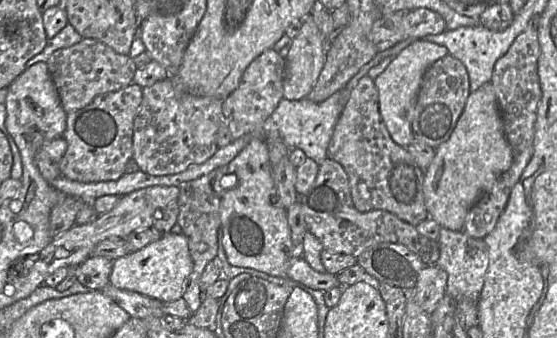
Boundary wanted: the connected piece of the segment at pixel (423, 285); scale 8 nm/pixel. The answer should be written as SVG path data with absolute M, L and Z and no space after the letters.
M425 265L421 269L413 289L413 298L428 315L445 295L447 278L447 272L438 265Z

